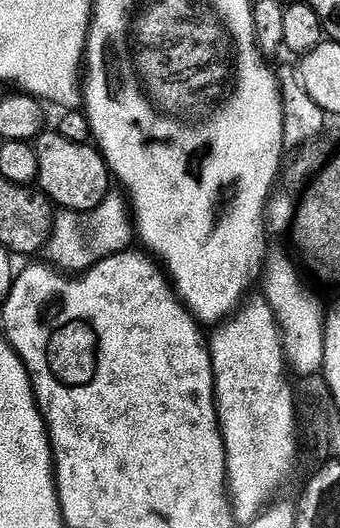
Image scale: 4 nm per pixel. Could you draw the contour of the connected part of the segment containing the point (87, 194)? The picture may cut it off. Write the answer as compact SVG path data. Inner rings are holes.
M42 132L37 135L33 148L38 161L37 185L55 207L66 212L91 212L111 193L110 168L93 145L66 140L57 132Z

